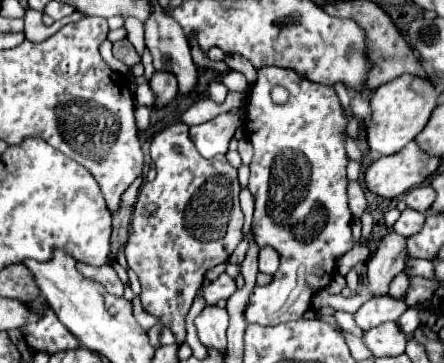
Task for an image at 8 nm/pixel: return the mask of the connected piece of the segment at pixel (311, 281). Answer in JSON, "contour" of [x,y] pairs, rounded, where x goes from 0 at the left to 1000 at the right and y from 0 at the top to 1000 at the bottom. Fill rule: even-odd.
{"contour":[[[599,182],[581,193],[581,220],[554,259],[554,331],[550,364],[572,402],[572,435],[563,446],[563,529],[577,551],[572,579],[572,645],[581,678],[613,678],[631,700],[631,738],[604,788],[572,788],[563,804],[563,837],[554,843],[559,893],[622,898],[653,882],[676,882],[698,848],[698,815],[734,793],[757,744],[757,711],[784,694],[793,667],[793,584],[779,545],[779,452],[784,430],[775,413],[779,325],[757,253],[743,237],[707,231],[667,198],[626,182]],[[640,237],[649,248],[649,281],[613,281],[613,242]]]}

